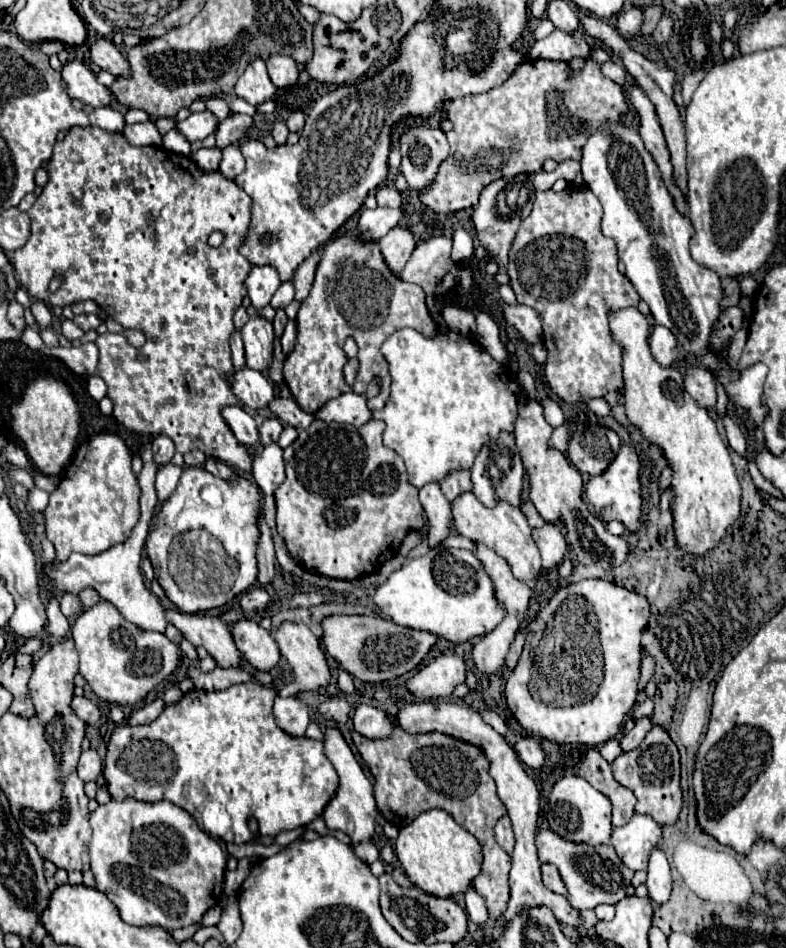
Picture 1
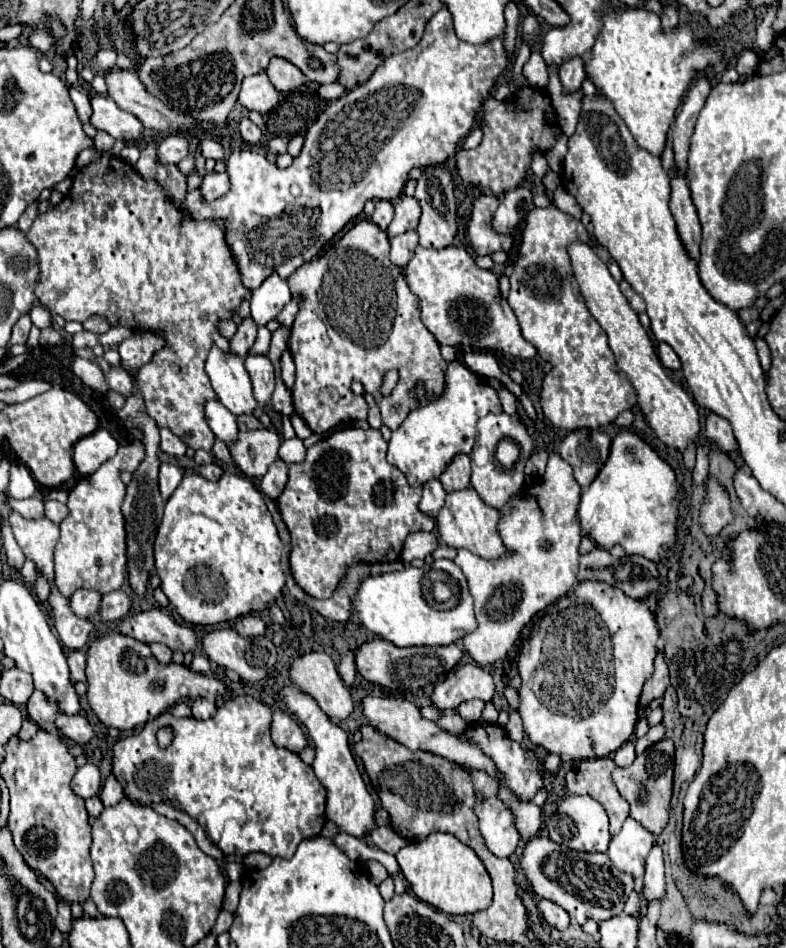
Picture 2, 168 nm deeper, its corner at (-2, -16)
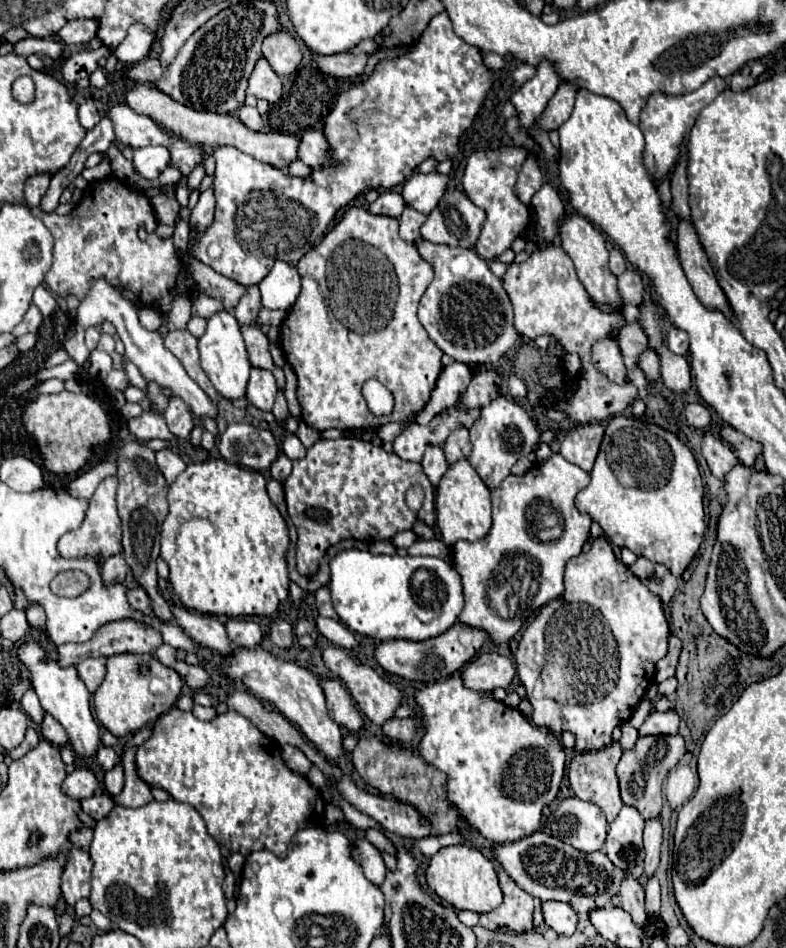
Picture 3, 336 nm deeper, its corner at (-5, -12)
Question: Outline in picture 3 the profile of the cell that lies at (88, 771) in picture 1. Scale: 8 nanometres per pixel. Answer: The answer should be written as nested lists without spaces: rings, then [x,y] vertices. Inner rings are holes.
[[[77,768],[73,770],[71,774],[67,774],[67,778],[63,780],[61,784],[63,792],[69,796],[69,798],[75,798],[75,800],[83,800],[83,798],[89,798],[93,796],[95,788],[97,788],[97,778],[91,770],[85,770],[85,768]]]

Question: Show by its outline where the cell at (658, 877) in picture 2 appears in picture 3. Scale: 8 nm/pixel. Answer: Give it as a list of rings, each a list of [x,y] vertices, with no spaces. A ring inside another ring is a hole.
[[[651,818],[645,822],[645,830],[643,830],[643,840],[645,840],[645,874],[653,876],[659,864],[659,848],[661,848],[661,820]]]

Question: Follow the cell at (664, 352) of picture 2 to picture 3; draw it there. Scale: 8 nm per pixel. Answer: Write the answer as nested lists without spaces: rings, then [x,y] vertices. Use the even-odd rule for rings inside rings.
[[[671,328],[669,334],[667,334],[667,346],[675,354],[687,354],[687,350],[689,350],[689,336],[687,336],[687,332],[679,330],[679,328]]]

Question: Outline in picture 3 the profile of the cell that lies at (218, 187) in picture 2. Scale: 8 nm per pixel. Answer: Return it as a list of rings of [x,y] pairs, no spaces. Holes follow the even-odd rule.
[[[209,188],[199,196],[199,202],[197,202],[197,206],[193,208],[193,212],[189,216],[189,222],[193,224],[193,228],[197,226],[195,228],[197,236],[203,234],[213,224],[213,214],[215,214],[215,196]]]

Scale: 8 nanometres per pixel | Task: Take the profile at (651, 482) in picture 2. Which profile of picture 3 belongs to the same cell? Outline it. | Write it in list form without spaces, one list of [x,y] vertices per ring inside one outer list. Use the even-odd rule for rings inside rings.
[[[615,416],[607,424],[595,466],[591,470],[591,482],[577,494],[575,506],[579,508],[579,512],[585,512],[595,522],[599,522],[611,544],[629,548],[637,556],[663,564],[673,576],[681,576],[703,544],[707,528],[703,494],[705,486],[699,474],[697,460],[685,442],[657,424]]]

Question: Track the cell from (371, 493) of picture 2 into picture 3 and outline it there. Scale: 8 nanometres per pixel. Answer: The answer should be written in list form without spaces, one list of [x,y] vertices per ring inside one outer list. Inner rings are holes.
[[[359,438],[313,444],[305,458],[293,460],[293,474],[283,482],[283,490],[289,516],[299,534],[295,560],[303,576],[313,576],[325,550],[339,540],[391,540],[395,532],[411,530],[417,520],[427,526],[435,524],[435,492],[421,464],[405,462],[397,454]],[[413,484],[419,484],[425,492],[419,512],[411,512],[405,504],[405,492]]]

